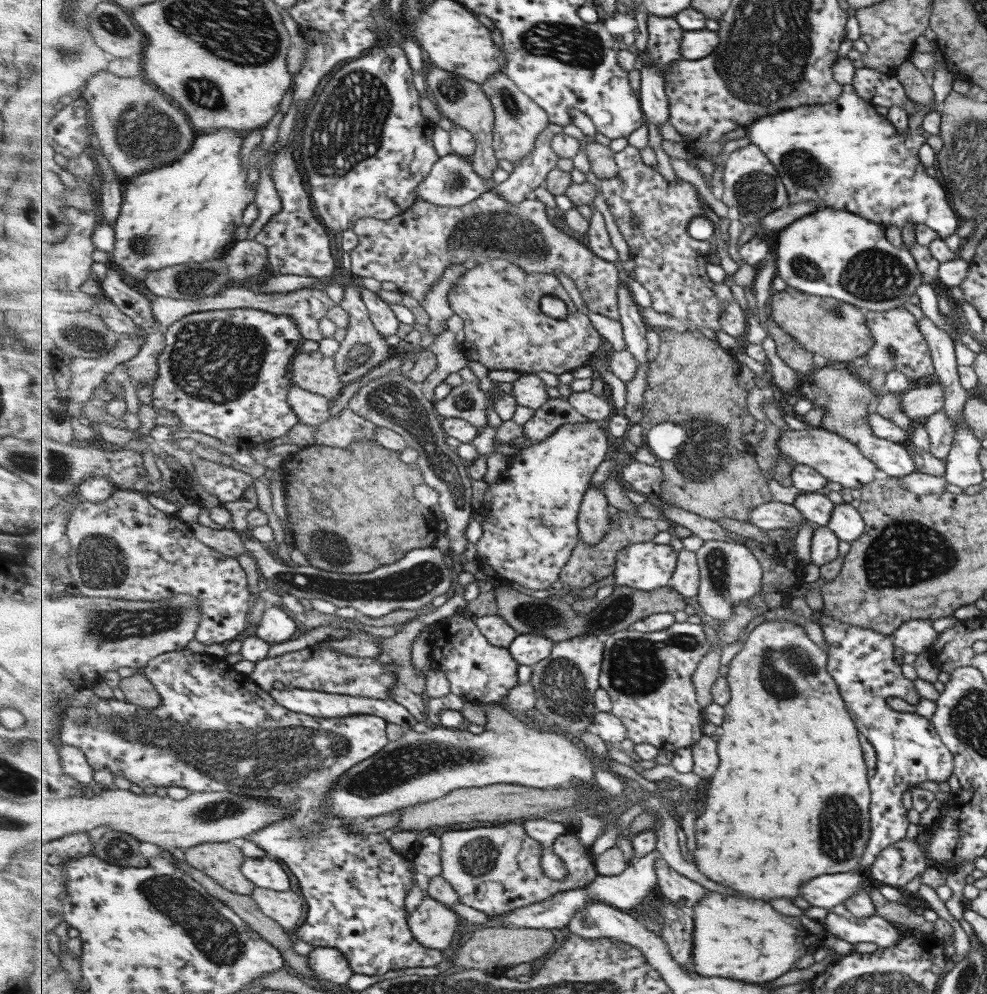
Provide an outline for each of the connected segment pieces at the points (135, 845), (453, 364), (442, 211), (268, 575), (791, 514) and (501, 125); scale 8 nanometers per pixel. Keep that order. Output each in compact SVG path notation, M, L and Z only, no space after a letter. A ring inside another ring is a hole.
M107 831L93 848L101 860L123 867L145 868L151 863L141 852L141 841L126 832Z
M444 330L438 333L435 344L426 348L437 356L437 370L433 374L429 374L427 380L420 383L421 392L427 400L434 399L435 388L448 374L458 371L468 362L463 352L453 346L453 341L454 333Z
M495 190L495 204L493 208L473 208L473 206L437 206L427 202L424 198L418 198L411 208L402 212L399 216L389 220L377 218L363 218L355 223L354 231L359 235L359 246L350 252L352 259L352 274L355 279L365 277L374 278L380 282L393 282L400 293L406 292L417 300L425 300L428 292L437 284L442 276L453 265L465 265L472 269L475 261L489 259L503 259L509 261L531 274L554 274L571 278L581 292L583 301L597 314L611 319L621 320L619 316L619 304L617 304L617 288L624 279L624 273L618 264L607 262L575 239L551 223L547 216L547 206L538 199L530 197L520 203L510 203L499 191Z
M245 540L246 549L257 561L257 567L272 587L285 591L297 599L319 599L337 608L355 608L371 618L383 618L396 610L419 610L441 595L450 595L454 586L453 573L445 564L443 551L431 546L419 547L408 552L401 560L386 564L373 572L343 574L321 570L311 564L304 566L283 564L267 552L260 541Z
M769 502L763 504L750 512L751 524L767 532L779 528L789 530L791 526L797 527L805 522L793 504L783 504L783 502Z
M496 72L482 84L482 89L494 104L496 120L494 129L494 149L499 159L508 160L513 165L520 163L522 158L534 151L537 138L551 124L550 117L526 92L515 84L505 72Z

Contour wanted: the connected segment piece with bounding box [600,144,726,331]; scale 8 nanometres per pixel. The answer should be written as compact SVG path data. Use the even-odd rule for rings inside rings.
M627 144L615 153L615 160L619 172L612 179L600 180L602 195L610 209L610 213L629 246L631 258L635 261L636 280L651 294L652 306L657 312L673 315L681 319L688 326L689 331L696 331L699 326L711 330L721 330L719 317L724 311L726 302L719 300L714 291L714 283L707 274L709 264L709 250L713 239L697 240L689 234L691 220L698 216L705 217L705 210L697 195L695 186L690 182L680 180L673 185L659 174L659 170L647 166L641 158L640 148Z

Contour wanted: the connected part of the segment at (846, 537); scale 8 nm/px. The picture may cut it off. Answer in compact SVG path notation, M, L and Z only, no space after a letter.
M842 503L834 506L826 528L835 534L838 541L850 544L863 535L864 523L857 509L850 504Z

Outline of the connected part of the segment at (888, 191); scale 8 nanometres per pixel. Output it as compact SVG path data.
M843 85L842 95L838 96L834 102L827 104L806 105L807 108L799 106L799 108L792 108L791 110L785 110L775 115L763 116L763 119L759 119L757 123L745 127L750 142L759 145L762 151L771 159L771 162L776 166L779 171L780 177L784 180L784 185L788 190L790 204L797 204L799 202L806 202L807 200L813 200L817 202L817 208L834 208L835 210L846 210L847 212L853 212L857 216L863 217L865 220L871 221L873 224L878 224L882 228L886 226L896 226L901 228L905 226L907 222L916 224L925 224L929 226L931 230L937 233L939 239L947 238L947 236L954 234L959 224L961 224L961 218L950 207L947 202L946 194L942 185L937 181L937 177L928 176L924 171L924 166L918 157L919 147L925 142L925 137L917 133L905 132L897 133L897 130L891 126L889 120L886 120L886 116L881 116L875 112L873 105L862 97L857 95L854 88L848 85Z

